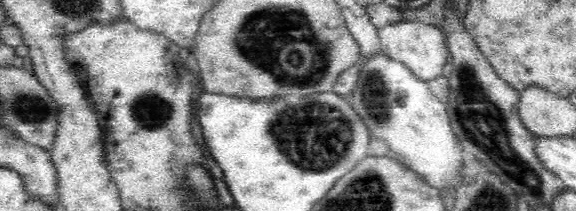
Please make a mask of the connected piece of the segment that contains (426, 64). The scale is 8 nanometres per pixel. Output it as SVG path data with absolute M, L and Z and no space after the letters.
M402 22L398 25L381 27L379 38L382 44L382 53L391 61L403 63L403 66L421 82L428 82L442 75L449 52L443 40L443 31L437 26L425 23Z

